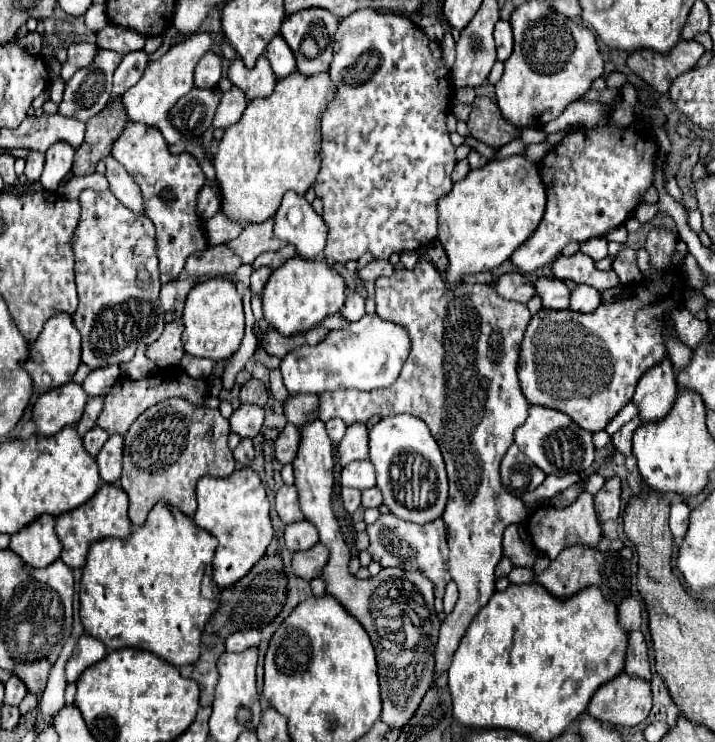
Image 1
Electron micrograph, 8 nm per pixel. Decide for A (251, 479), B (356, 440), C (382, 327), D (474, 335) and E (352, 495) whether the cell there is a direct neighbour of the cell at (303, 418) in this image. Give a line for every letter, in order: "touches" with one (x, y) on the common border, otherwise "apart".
A: apart
B: apart
C: touches (305, 392)
D: touches (319, 405)
E: apart

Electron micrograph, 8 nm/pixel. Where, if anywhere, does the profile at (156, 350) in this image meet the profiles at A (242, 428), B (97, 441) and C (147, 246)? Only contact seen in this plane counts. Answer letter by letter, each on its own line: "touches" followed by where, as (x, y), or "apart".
A: apart
B: apart
C: touches (158, 336)

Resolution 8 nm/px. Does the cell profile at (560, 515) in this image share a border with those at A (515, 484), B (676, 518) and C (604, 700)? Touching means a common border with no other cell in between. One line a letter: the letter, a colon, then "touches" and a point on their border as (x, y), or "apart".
A: apart
B: apart
C: apart

